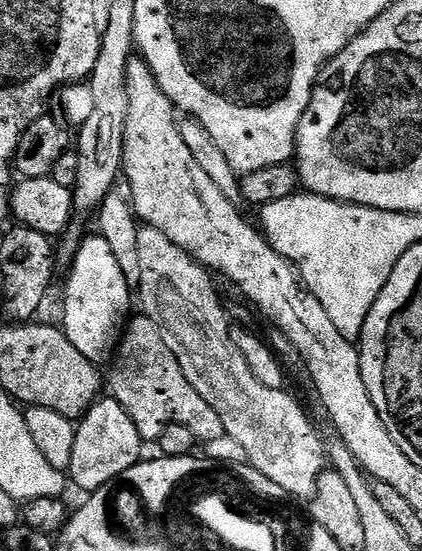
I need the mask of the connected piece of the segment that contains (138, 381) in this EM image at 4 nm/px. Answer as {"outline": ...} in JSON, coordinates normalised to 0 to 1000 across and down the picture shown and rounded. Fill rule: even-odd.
{"outline":[[[327,570],[301,586],[256,673],[258,717],[303,744],[303,759],[322,766],[322,780],[339,800],[372,802],[379,788],[410,770],[445,773],[474,802],[536,789],[521,751],[512,751],[512,744],[474,722],[455,693],[436,686],[436,672],[427,672],[417,642],[398,635],[398,621],[389,621],[389,606],[360,577]]]}

